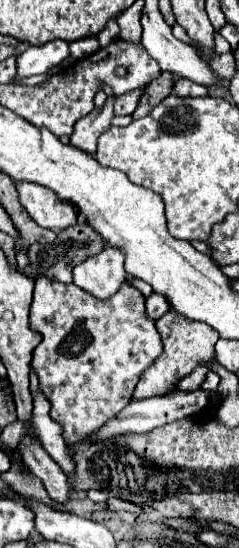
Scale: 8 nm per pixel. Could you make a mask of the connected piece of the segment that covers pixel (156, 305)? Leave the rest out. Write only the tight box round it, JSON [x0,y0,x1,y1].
[146,292,170,320]

